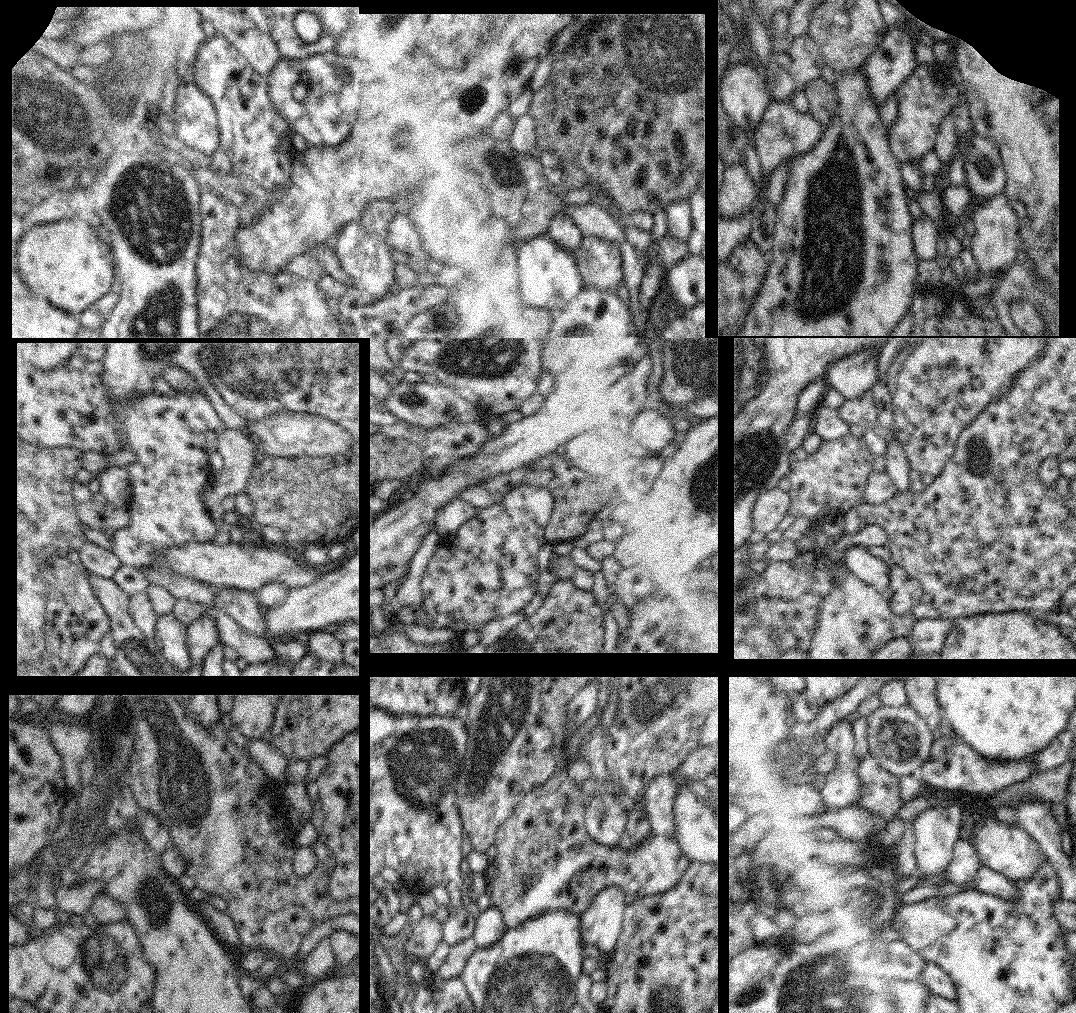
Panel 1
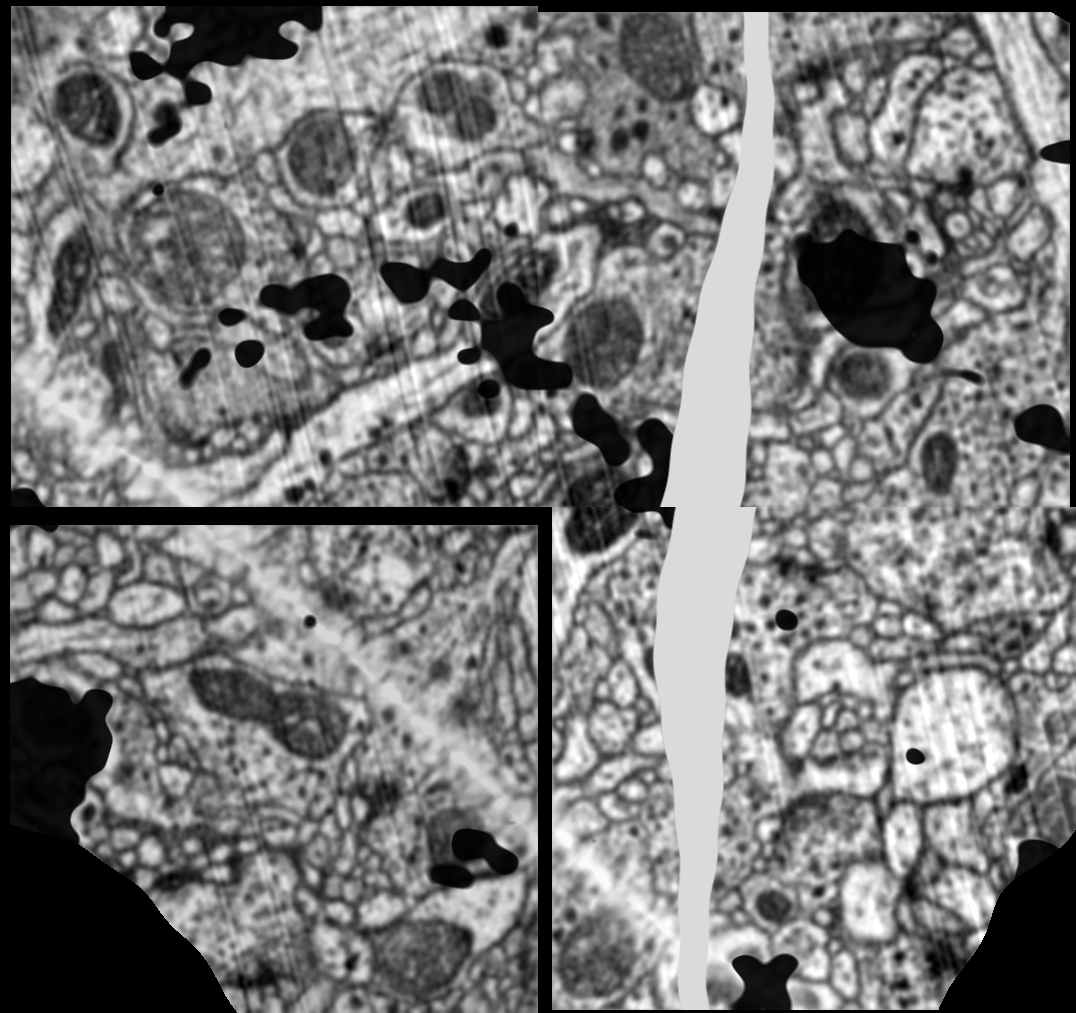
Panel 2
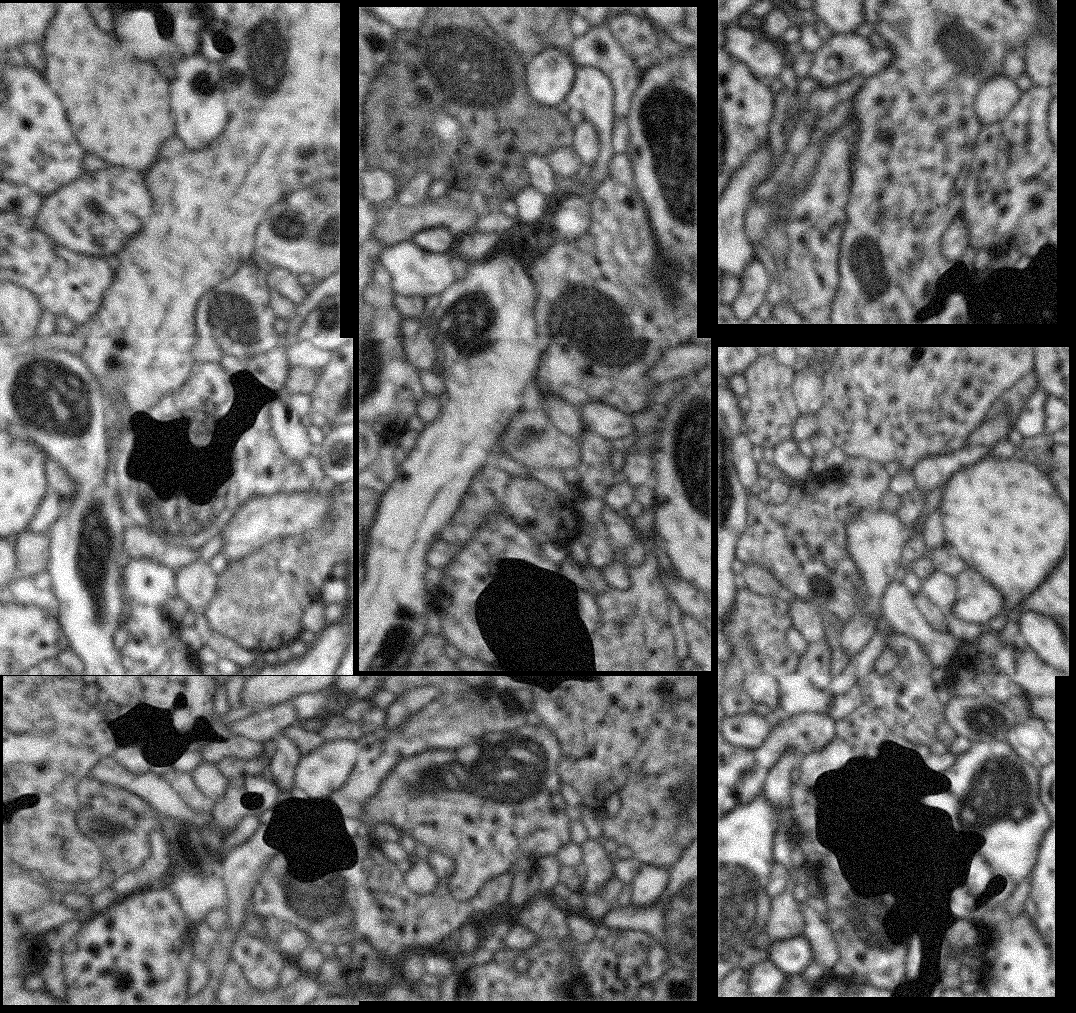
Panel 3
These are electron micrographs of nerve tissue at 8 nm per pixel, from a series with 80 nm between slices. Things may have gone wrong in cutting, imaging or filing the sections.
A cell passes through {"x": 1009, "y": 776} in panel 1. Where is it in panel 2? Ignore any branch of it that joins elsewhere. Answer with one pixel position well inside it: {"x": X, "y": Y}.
{"x": 747, "y": 626}

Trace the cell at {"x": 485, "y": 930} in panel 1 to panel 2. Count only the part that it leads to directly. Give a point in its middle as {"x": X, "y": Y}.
{"x": 376, "y": 914}

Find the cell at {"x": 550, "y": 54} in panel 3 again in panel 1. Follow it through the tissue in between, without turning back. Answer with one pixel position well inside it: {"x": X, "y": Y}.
{"x": 746, "y": 94}

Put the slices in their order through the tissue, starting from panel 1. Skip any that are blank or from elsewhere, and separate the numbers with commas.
1, 3, 2

